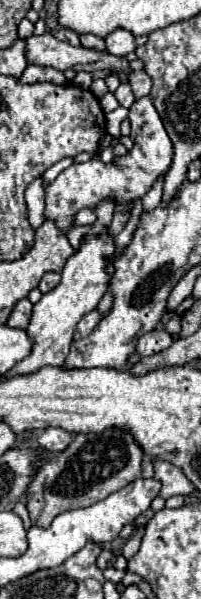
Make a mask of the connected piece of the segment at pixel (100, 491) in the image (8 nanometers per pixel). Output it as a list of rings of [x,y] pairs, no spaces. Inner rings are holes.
[[[109,428],[101,434],[77,434],[61,454],[55,454],[39,468],[27,488],[25,506],[33,524],[45,528],[57,514],[91,506],[93,502],[99,502],[113,494],[113,490],[121,490],[121,486],[127,486],[129,482],[133,482],[133,478],[141,476],[143,456],[145,454],[141,446],[137,446],[129,430]]]

